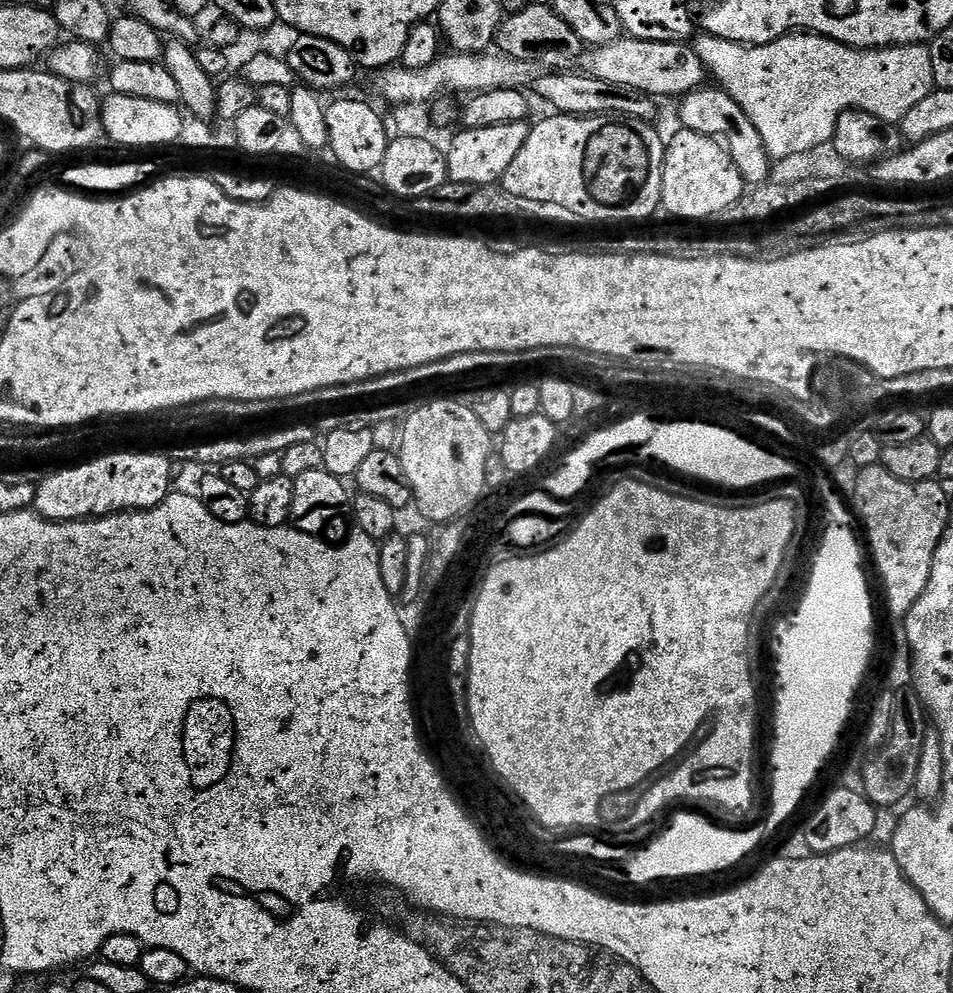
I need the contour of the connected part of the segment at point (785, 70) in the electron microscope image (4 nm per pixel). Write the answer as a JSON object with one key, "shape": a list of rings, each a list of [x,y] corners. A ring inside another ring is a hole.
{"shape":[[[711,34],[705,36],[697,35],[694,40],[694,47],[698,58],[702,58],[704,63],[704,71],[709,77],[712,76],[717,85],[723,91],[727,92],[730,98],[734,98],[734,102],[738,102],[738,106],[742,106],[742,110],[746,114],[746,118],[750,118],[750,122],[754,122],[754,130],[758,130],[758,134],[762,136],[762,142],[766,146],[769,157],[773,161],[791,160],[793,158],[803,157],[805,154],[812,154],[815,148],[820,148],[829,143],[834,134],[834,126],[838,126],[838,118],[844,112],[865,112],[874,118],[878,118],[881,124],[885,126],[896,126],[902,117],[910,114],[910,110],[914,110],[914,106],[918,106],[918,102],[922,102],[922,98],[926,98],[936,88],[934,82],[934,66],[930,66],[930,50],[923,44],[894,44],[890,48],[849,48],[847,44],[840,44],[836,40],[831,40],[825,36],[815,34],[789,34],[778,38],[769,44],[735,44],[726,38],[718,38]]]}

